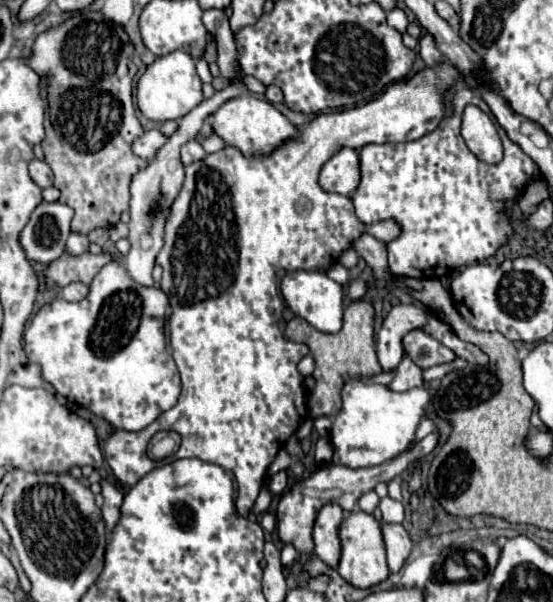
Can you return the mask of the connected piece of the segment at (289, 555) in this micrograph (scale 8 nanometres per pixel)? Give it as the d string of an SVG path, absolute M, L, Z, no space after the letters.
M285 545L285 547L281 549L281 561L283 561L283 573L285 573L285 575L289 573L289 569L292 569L297 555L299 555L299 553L295 551L293 545Z

